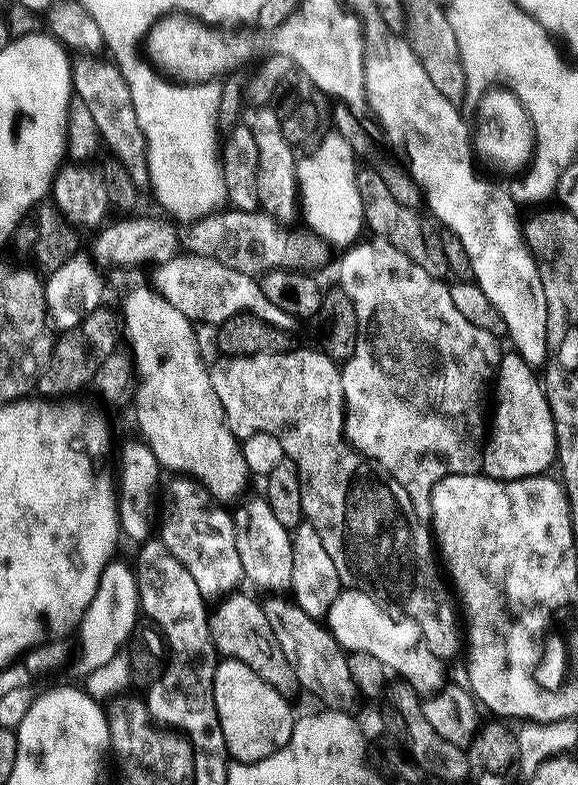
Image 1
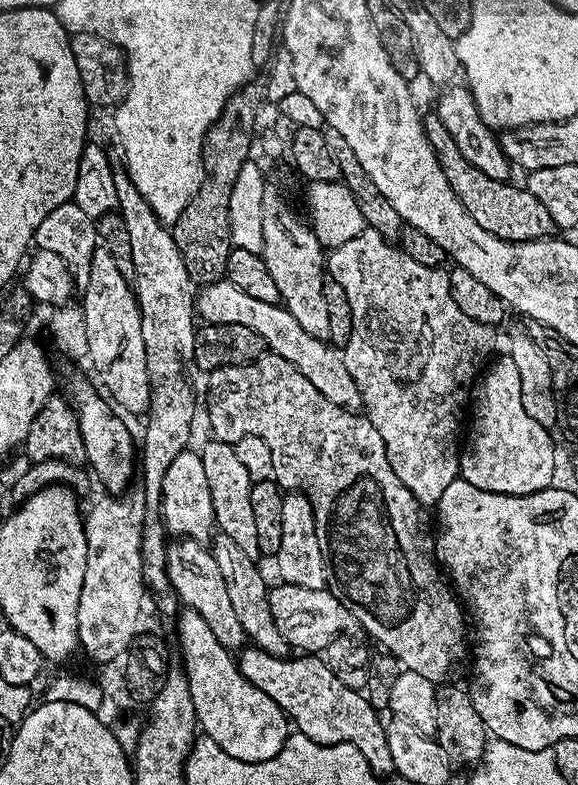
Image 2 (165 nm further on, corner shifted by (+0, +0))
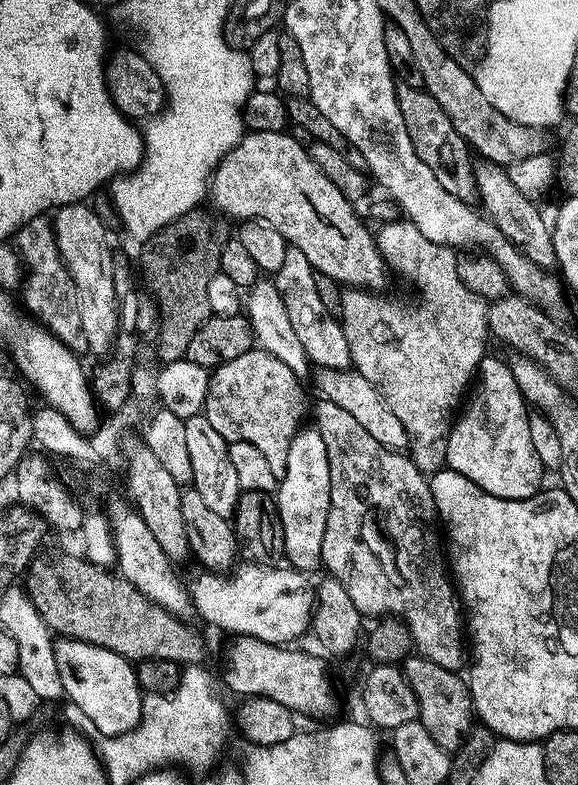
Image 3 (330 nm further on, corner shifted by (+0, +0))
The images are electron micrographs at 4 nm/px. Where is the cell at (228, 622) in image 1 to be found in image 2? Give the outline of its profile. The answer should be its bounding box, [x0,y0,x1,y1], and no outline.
[166,539,246,649]

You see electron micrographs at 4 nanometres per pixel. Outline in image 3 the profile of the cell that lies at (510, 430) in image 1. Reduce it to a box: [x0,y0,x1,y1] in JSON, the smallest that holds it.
[444,354,542,500]

